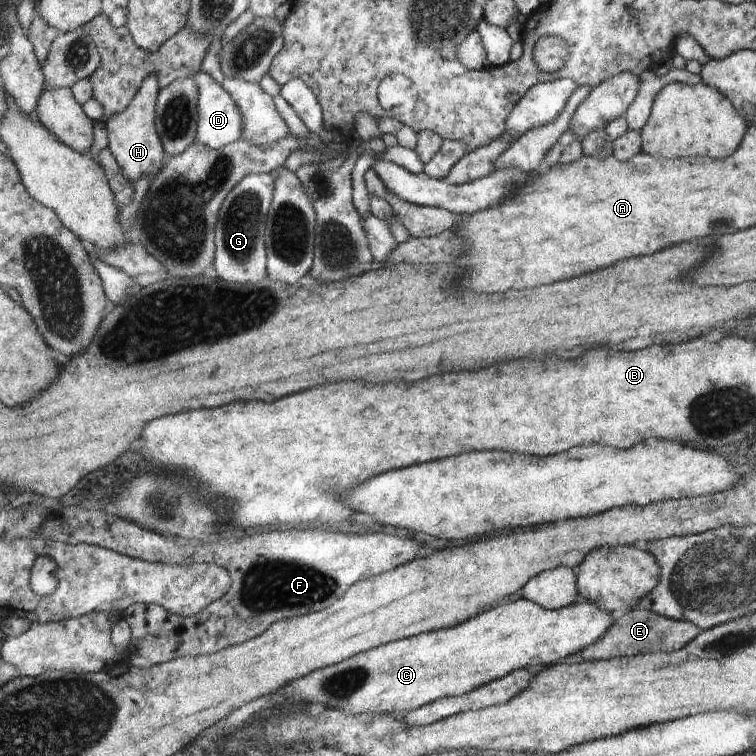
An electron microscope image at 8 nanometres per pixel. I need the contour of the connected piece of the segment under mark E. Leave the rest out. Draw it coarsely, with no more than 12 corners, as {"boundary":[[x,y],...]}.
{"boundary":[[634,608],[560,662],[680,650],[701,633]]}

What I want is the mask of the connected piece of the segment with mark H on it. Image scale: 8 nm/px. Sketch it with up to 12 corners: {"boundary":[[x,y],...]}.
{"boundary":[[154,74],[105,122],[108,148],[133,185],[167,159],[155,126]]}

